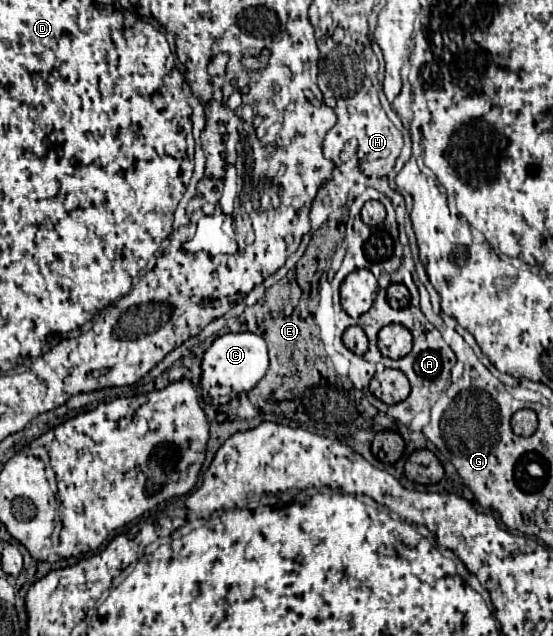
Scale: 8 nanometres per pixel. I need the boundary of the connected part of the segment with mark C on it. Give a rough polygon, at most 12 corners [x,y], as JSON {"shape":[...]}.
{"shape":[[218,336],[202,362],[202,394],[226,404],[268,370],[266,340]]}

